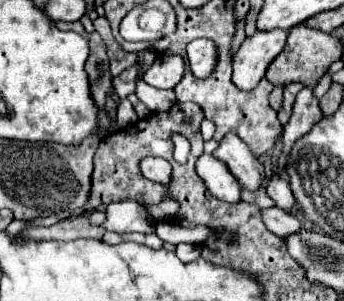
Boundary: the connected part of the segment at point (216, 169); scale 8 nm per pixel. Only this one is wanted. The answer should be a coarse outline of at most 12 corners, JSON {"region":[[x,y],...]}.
{"region":[[202,154],[196,174],[222,202],[240,202],[226,164]]}

